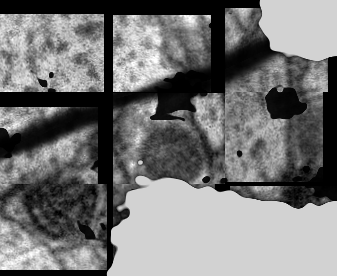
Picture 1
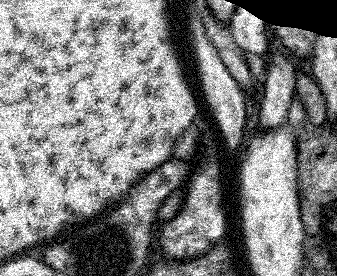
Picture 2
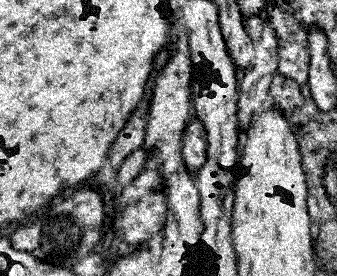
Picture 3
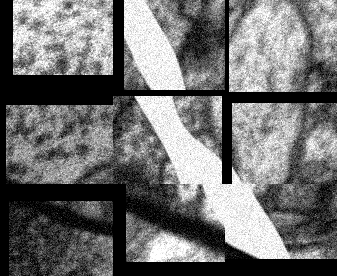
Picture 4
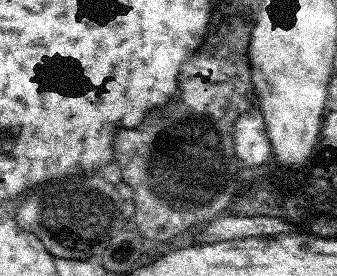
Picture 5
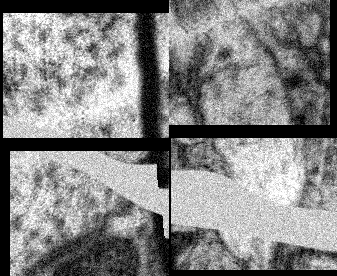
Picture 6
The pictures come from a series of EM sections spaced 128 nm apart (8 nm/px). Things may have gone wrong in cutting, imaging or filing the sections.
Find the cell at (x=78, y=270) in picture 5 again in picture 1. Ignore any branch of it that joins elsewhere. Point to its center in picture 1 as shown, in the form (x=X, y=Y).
(x=82, y=264)

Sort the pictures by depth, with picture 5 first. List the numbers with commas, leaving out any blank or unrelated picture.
5, 4, 1, 6, 2, 3

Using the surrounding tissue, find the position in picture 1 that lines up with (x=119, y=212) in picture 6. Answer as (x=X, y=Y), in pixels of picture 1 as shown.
(x=77, y=164)

